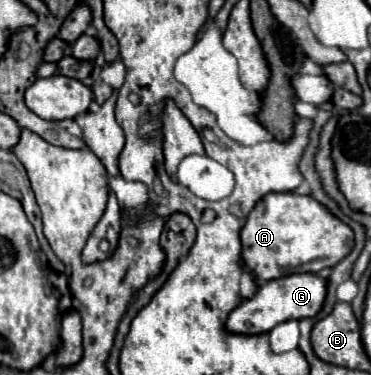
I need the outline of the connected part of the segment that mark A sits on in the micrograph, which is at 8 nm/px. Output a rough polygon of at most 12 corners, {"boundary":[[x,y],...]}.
{"boundary":[[268,193],[240,231],[258,283],[318,273],[354,231],[312,195]]}

